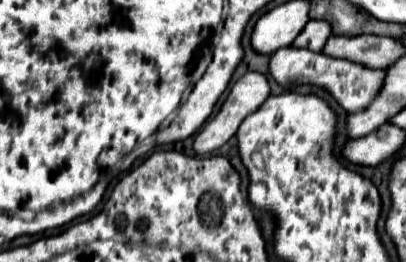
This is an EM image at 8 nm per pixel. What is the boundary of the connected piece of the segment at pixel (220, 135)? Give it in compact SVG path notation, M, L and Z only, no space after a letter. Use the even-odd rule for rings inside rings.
M248 72L246 76L242 76L232 87L230 94L228 94L224 104L222 104L222 108L220 108L220 112L218 112L212 120L208 120L208 122L200 128L200 132L196 134L194 144L192 144L194 152L200 154L200 156L204 156L204 154L212 154L212 152L218 150L220 146L224 146L224 144L236 134L240 122L248 116L248 112L252 114L254 110L258 110L262 102L264 102L269 95L270 85L266 75L260 74L260 72Z

